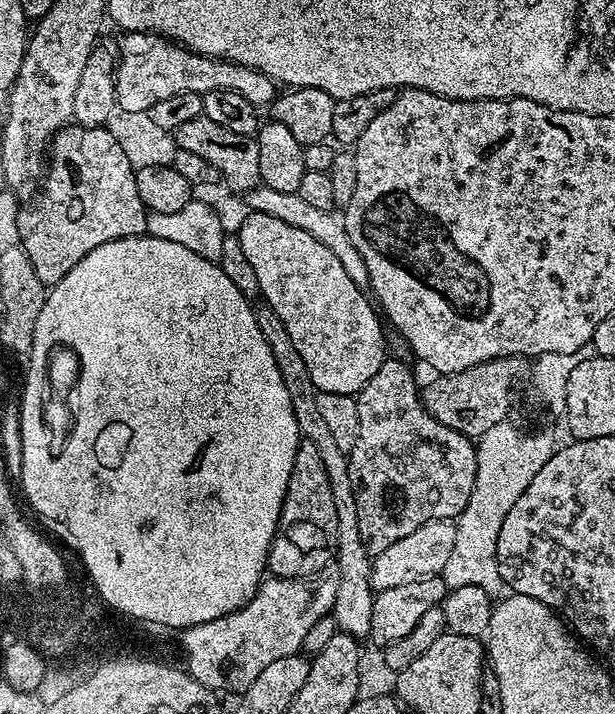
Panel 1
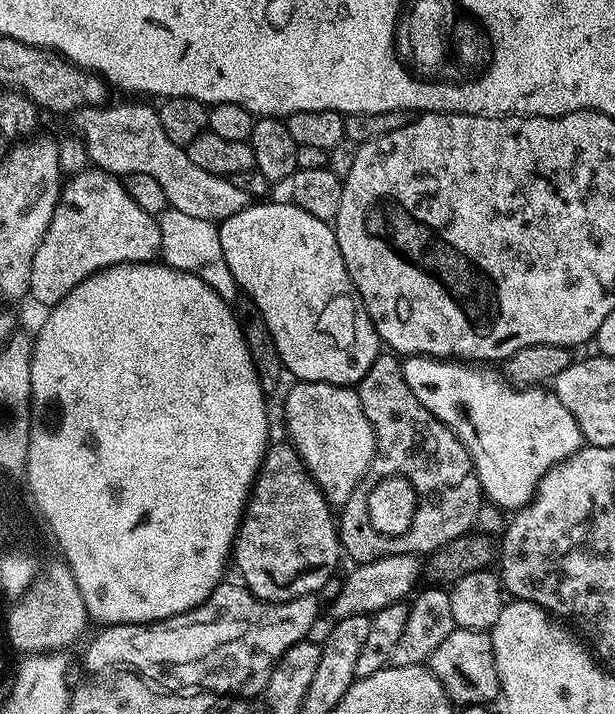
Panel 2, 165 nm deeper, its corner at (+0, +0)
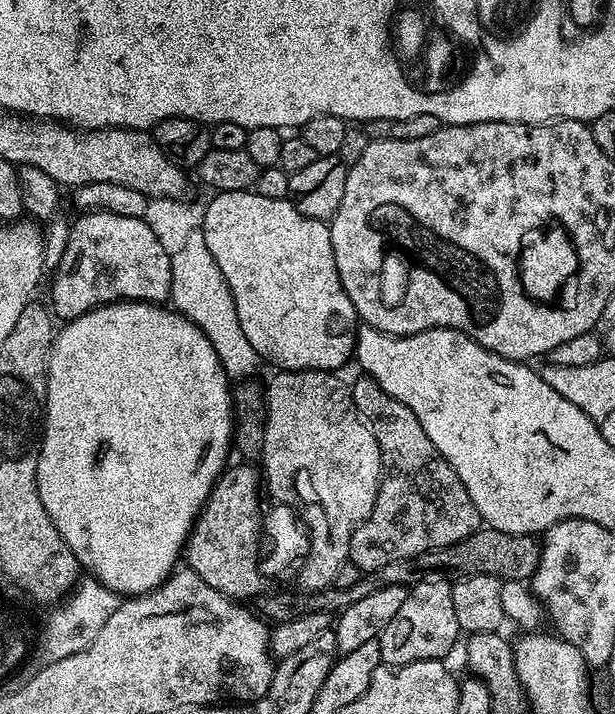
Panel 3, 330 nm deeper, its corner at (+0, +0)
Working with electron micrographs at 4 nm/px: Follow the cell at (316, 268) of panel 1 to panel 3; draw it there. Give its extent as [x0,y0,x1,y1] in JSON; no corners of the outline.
[202,190,358,370]

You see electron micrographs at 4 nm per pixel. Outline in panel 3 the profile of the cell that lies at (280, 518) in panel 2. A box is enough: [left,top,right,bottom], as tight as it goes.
[182,462,265,602]

